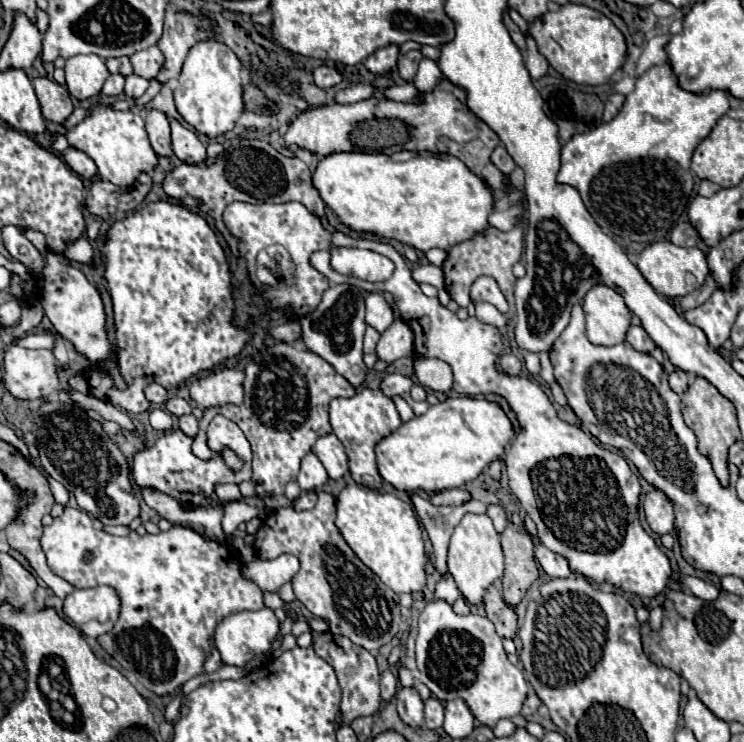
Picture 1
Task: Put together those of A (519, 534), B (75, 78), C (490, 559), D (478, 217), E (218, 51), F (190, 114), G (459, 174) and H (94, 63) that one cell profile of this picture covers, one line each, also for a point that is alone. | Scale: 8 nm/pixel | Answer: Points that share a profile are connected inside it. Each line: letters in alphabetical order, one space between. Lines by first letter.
A
B H
C
D G
E F

